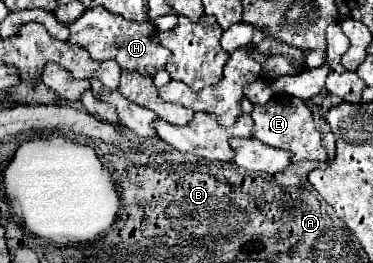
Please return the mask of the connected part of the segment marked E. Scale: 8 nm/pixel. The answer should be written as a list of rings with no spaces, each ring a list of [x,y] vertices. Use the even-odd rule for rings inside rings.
[[[274,95],[274,99],[266,105],[254,105],[250,113],[254,119],[254,135],[268,147],[286,149],[292,153],[294,161],[326,161],[326,149],[320,141],[320,135],[312,121],[312,111],[304,105],[302,99],[294,95]]]

